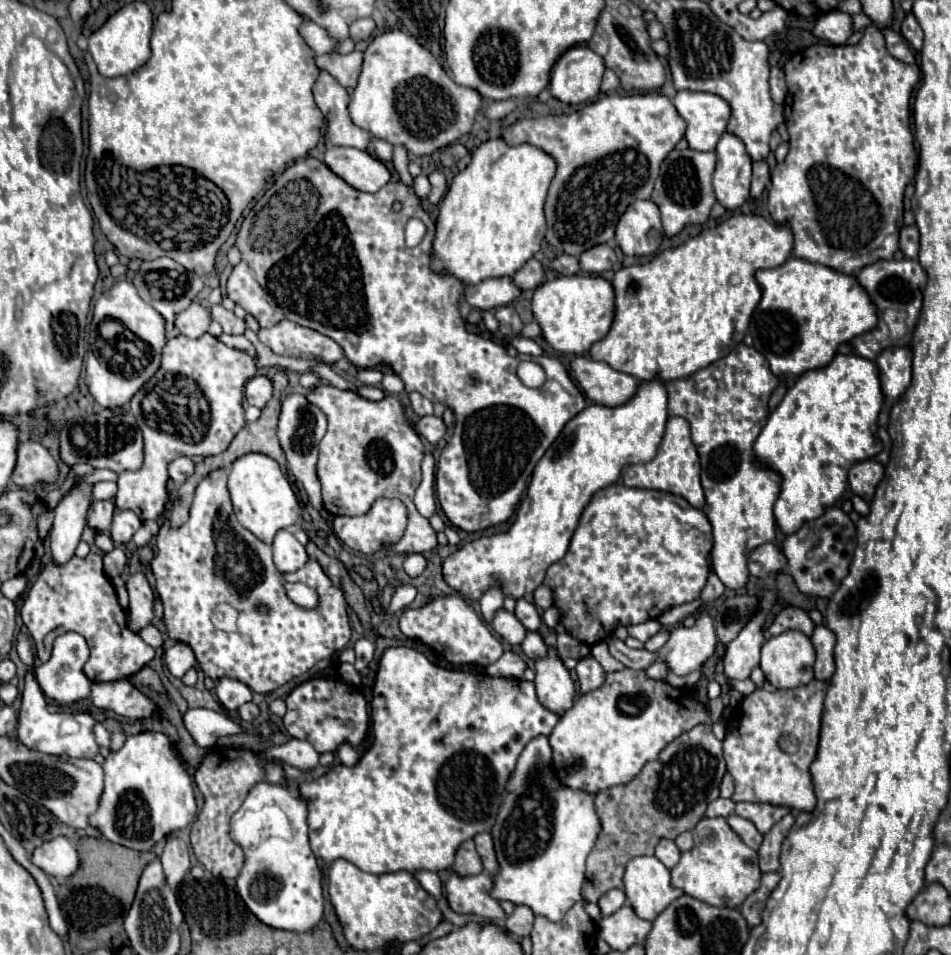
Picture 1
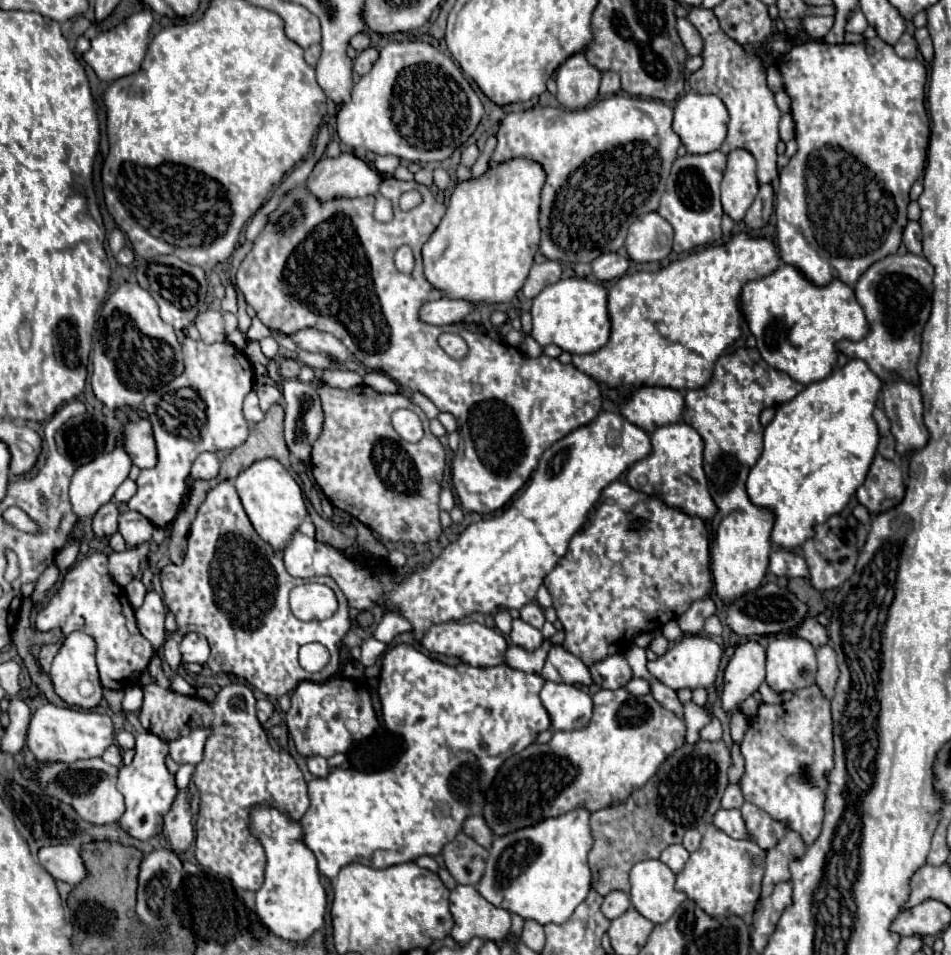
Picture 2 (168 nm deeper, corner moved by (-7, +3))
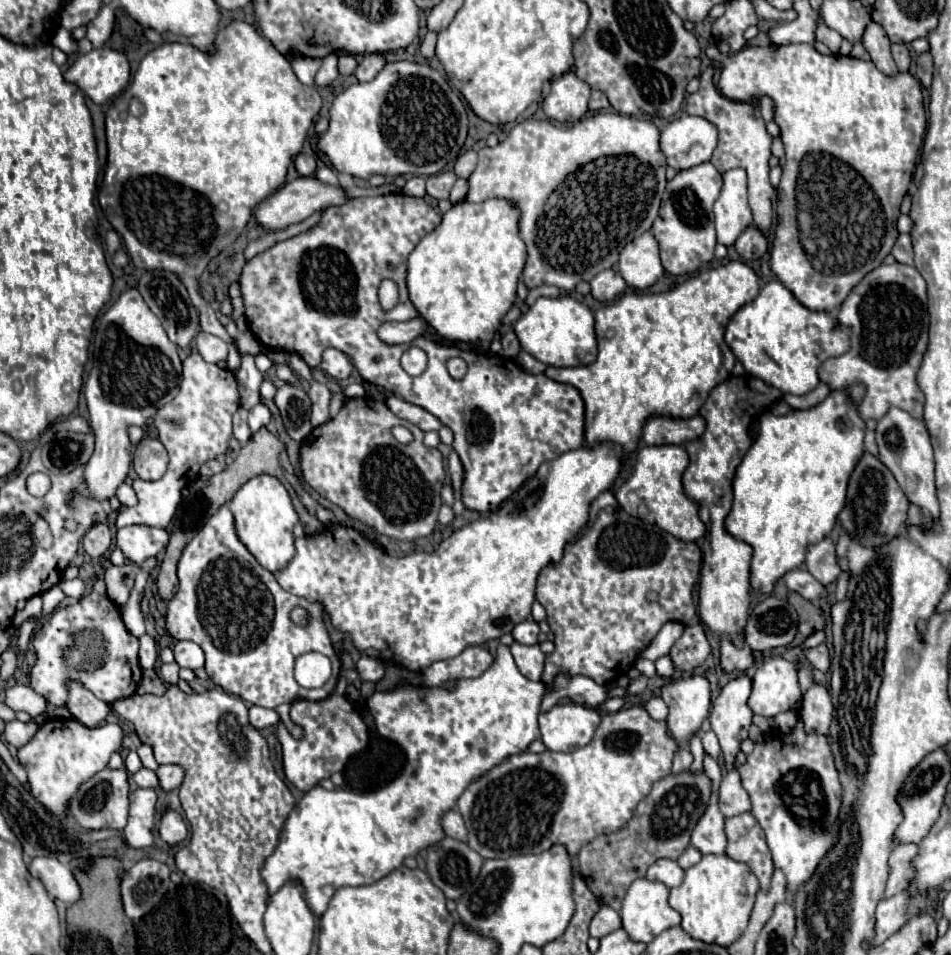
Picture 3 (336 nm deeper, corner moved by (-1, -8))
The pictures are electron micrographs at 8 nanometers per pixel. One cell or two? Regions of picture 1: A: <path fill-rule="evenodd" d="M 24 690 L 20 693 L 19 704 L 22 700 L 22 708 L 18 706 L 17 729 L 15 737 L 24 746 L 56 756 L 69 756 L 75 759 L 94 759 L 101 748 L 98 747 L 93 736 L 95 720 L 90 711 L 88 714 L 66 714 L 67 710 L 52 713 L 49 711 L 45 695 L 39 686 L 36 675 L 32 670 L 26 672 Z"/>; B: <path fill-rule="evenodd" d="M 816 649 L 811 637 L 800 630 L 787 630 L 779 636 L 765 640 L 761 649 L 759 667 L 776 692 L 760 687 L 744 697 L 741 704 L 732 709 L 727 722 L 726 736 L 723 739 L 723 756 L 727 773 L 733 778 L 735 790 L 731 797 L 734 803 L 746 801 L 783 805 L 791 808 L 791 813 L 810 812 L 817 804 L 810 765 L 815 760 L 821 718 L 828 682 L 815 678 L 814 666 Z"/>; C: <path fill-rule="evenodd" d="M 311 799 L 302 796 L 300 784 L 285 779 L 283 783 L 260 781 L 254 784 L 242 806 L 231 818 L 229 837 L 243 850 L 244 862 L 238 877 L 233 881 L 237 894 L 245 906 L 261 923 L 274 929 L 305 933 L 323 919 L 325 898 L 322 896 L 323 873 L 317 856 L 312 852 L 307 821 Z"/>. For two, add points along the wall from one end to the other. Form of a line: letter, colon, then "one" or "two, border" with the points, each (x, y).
A: one
B: two, border (814, 678), (795, 687), (777, 689)
C: one

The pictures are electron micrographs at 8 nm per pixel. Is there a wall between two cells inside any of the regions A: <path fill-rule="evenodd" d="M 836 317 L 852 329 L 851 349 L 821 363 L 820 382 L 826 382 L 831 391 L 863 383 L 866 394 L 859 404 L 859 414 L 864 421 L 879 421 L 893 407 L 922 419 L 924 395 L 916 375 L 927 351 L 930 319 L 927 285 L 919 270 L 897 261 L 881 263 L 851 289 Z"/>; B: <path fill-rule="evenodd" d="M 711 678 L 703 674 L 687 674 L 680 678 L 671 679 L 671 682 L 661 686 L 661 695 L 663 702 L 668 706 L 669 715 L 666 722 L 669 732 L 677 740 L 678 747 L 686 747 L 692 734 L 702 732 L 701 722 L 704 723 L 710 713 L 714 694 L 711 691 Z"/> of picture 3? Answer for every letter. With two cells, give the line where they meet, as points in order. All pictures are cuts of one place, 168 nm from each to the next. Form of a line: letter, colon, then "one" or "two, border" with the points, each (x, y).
A: one
B: one

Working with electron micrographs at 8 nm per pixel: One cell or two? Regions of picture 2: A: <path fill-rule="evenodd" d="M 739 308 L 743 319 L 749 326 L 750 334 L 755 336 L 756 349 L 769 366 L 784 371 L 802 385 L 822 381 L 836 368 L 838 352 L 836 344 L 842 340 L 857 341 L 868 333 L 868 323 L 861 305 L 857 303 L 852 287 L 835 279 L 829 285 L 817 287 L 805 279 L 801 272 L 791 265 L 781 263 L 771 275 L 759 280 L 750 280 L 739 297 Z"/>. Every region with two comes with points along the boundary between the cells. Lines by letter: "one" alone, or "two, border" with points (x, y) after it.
A: one

